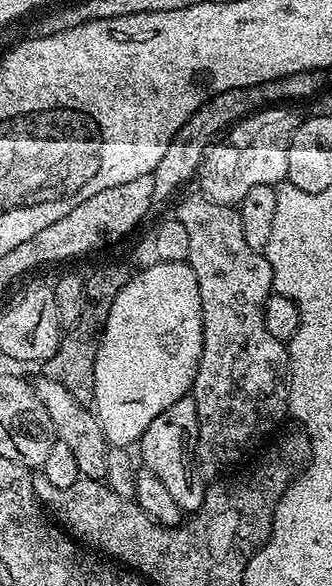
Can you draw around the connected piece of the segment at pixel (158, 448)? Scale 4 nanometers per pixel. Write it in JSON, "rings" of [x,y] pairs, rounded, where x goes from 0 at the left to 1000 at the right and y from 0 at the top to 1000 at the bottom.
{"rings":[[[581,674],[542,679],[542,686],[518,686],[494,706],[458,713],[446,734],[434,734],[422,753],[428,785],[437,804],[470,809],[482,823],[515,840],[530,863],[542,863],[551,875],[581,877],[614,857],[623,821],[608,821],[599,787],[590,783],[596,770],[596,708]]]}

